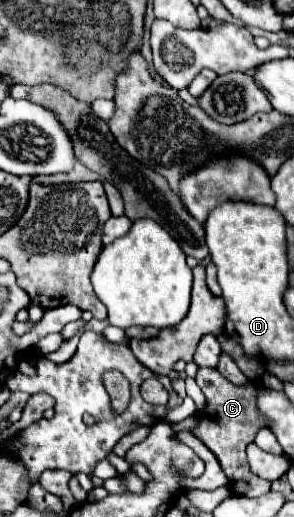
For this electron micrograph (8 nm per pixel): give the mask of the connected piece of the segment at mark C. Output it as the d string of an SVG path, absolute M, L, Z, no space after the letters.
M199 368L199 372L197 372L197 384L207 396L207 406L203 412L199 412L199 424L191 432L195 432L195 436L201 438L205 442L205 446L209 446L213 450L213 454L221 462L223 470L231 478L229 488L233 494L251 496L251 498L265 494L271 488L271 482L255 478L249 472L247 458L245 458L247 444L251 444L257 430L265 426L263 418L259 418L259 414L255 410L255 394L257 394L255 384L249 382L247 386L235 386L235 384L227 382L227 378L223 378L223 374L219 374L217 370L203 370L203 368Z

